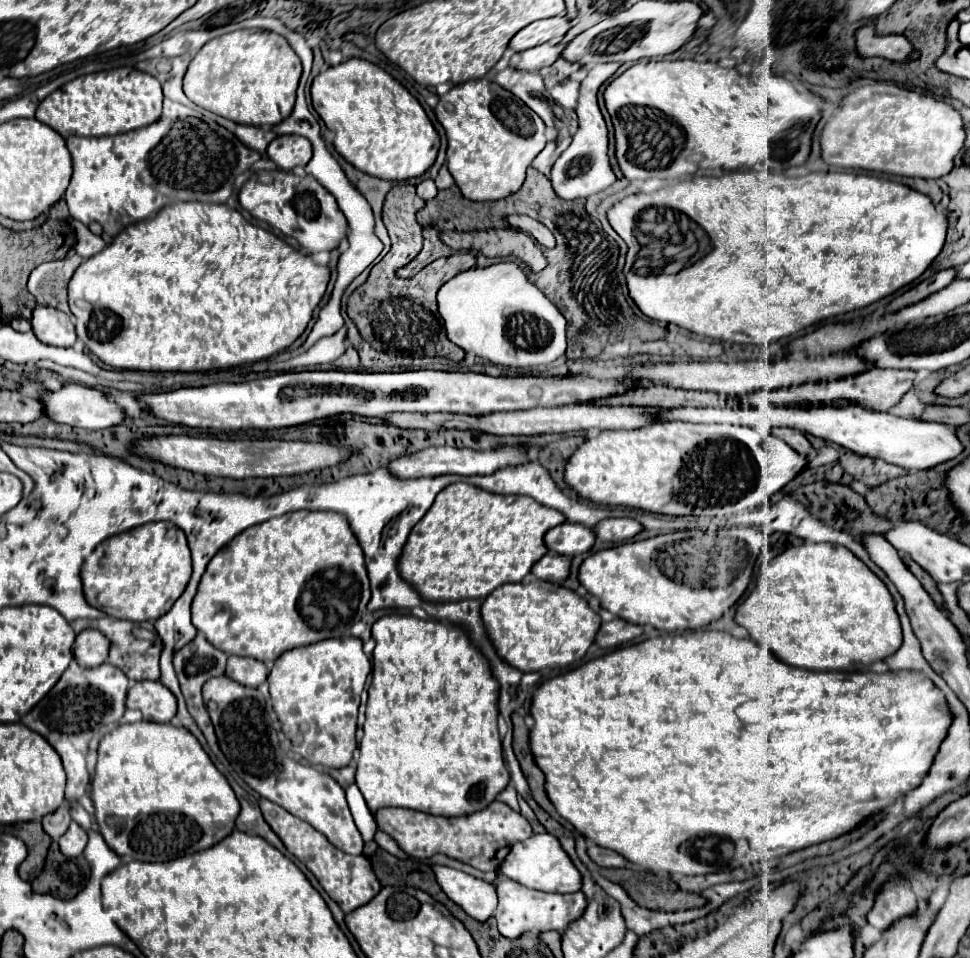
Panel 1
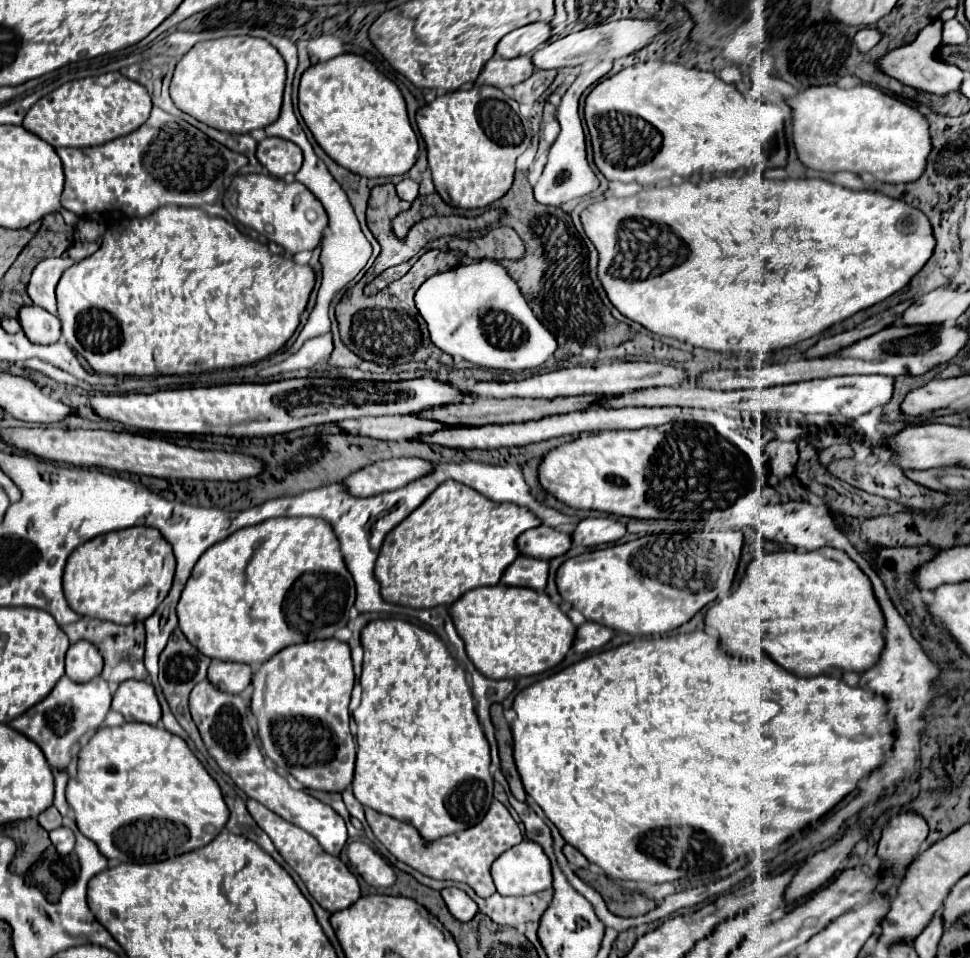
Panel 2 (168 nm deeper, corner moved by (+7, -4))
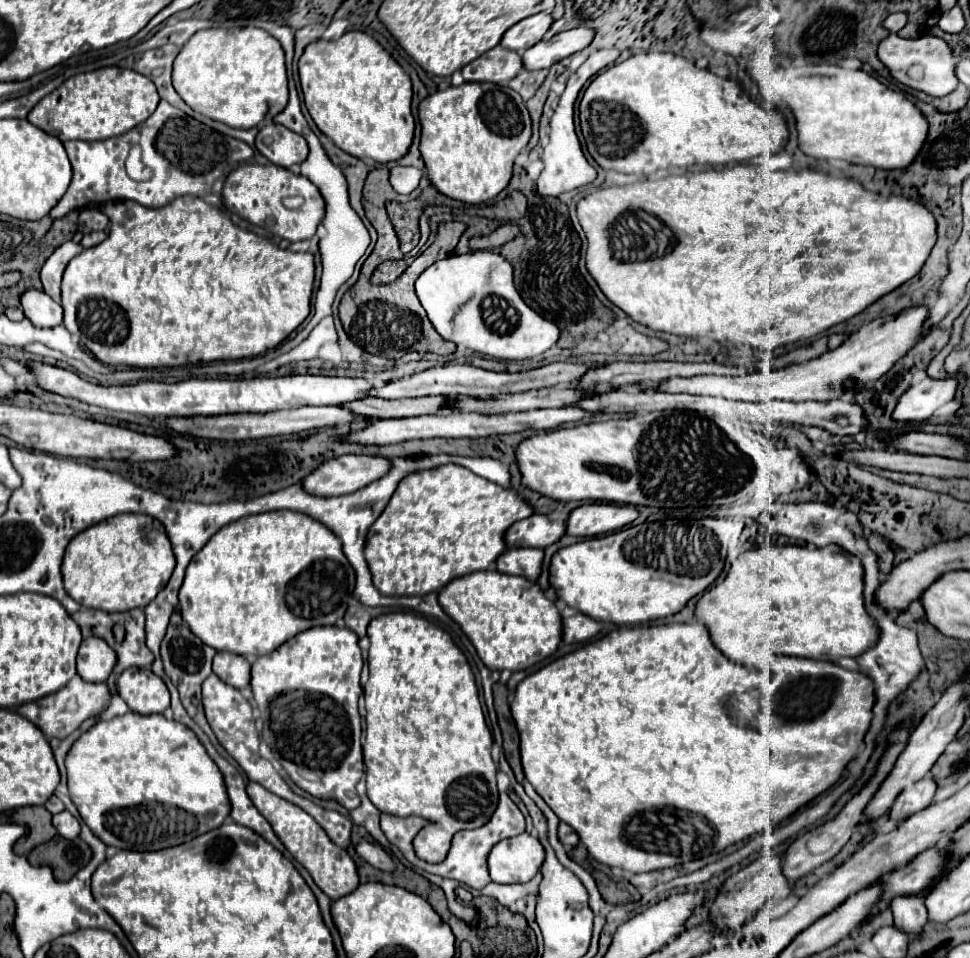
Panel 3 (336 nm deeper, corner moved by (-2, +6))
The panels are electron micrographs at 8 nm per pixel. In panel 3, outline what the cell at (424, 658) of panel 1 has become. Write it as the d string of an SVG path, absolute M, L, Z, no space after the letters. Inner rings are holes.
M411 612L377 616L371 620L367 636L371 640L369 682L365 686L367 730L363 744L367 796L381 812L395 816L415 814L429 820L413 846L421 860L441 862L455 832L483 826L497 808L497 766L491 758L493 740L481 710L475 676L451 636L423 616Z

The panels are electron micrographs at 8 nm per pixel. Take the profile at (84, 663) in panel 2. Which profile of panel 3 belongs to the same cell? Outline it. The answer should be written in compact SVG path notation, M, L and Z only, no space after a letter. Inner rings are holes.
M85 638L77 654L77 674L87 682L105 682L115 666L113 648L103 638Z

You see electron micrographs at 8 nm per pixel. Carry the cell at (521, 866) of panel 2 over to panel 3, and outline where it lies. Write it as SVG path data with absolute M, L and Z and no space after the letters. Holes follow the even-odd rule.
M533 834L501 840L489 854L489 874L497 884L529 882L545 862L545 848Z

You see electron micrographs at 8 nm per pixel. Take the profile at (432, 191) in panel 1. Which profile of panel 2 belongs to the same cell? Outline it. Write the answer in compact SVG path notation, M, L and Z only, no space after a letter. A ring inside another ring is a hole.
M400 180L398 184L396 184L396 194L402 198L402 200L406 200L406 202L414 202L414 198L418 196L418 184L414 182L414 180Z

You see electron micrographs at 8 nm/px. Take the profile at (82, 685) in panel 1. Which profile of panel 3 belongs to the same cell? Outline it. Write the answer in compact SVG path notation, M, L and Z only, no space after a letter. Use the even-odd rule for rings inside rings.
M73 676L67 686L63 686L59 692L49 694L37 702L27 702L17 708L17 712L25 718L29 718L43 734L45 738L67 738L71 732L75 732L87 718L101 716L111 704L111 692L107 682L85 682L81 676Z

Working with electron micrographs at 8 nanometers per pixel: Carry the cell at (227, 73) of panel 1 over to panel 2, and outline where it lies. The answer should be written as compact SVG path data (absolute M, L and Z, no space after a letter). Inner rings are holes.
M226 36L198 42L186 52L186 56L176 64L170 98L182 112L210 128L252 136L278 118L284 82L286 64L272 44L254 36Z

